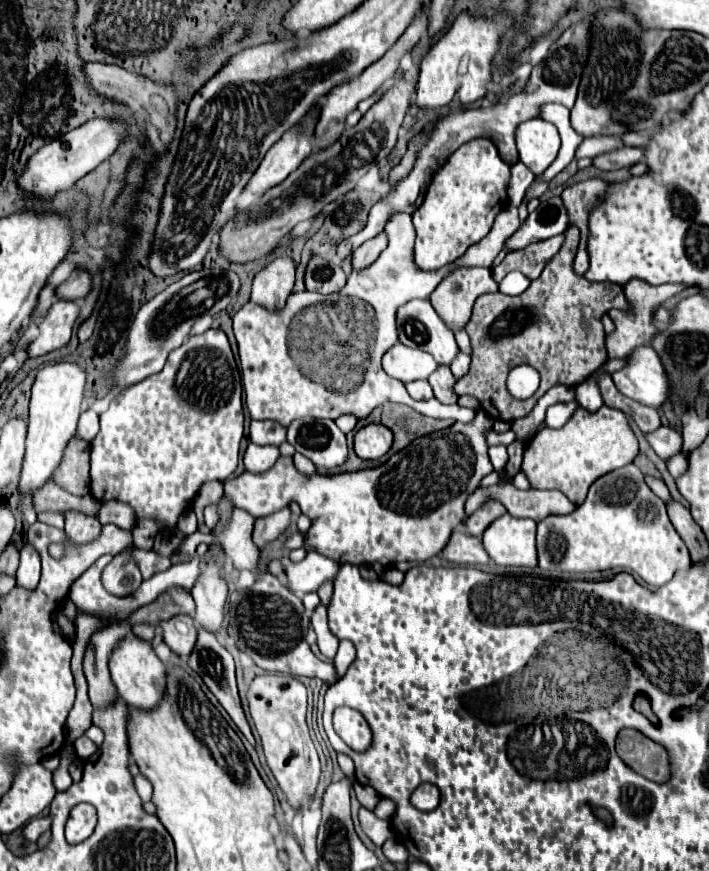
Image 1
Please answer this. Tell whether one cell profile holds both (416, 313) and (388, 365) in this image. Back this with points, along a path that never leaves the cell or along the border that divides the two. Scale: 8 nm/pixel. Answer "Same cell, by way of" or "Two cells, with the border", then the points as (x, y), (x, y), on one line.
Two cells, with the border (399, 343), (404, 344), (405, 346), (409, 346), (409, 348), (424, 350), (425, 352), (428, 352), (437, 361), (438, 365)

